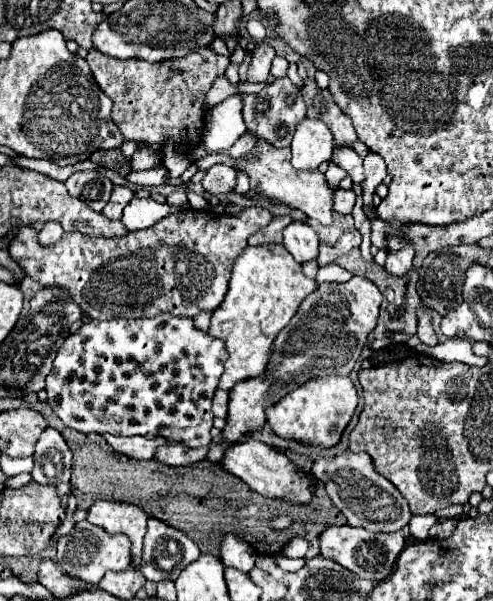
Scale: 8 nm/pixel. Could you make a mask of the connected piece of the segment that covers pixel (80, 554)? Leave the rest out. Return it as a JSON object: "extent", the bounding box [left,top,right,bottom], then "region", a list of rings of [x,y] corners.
{"extent":[57,521,131,585],"region":[[[81,521],[71,529],[71,533],[67,533],[59,539],[57,561],[59,561],[59,567],[67,575],[95,585],[103,579],[103,575],[107,571],[121,571],[121,569],[129,567],[127,565],[127,561],[131,561],[129,549],[131,549],[131,541],[127,541],[127,537],[123,537],[123,535],[111,537],[109,533],[103,533],[103,529],[91,525],[89,521]]]}

